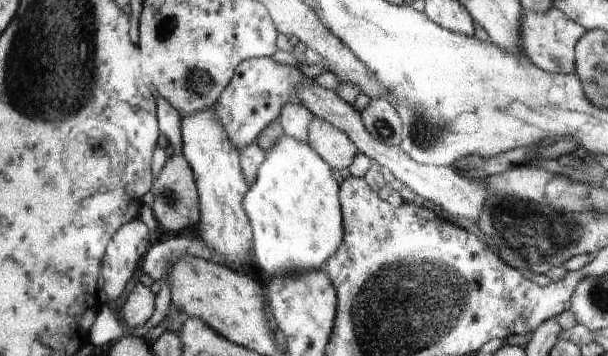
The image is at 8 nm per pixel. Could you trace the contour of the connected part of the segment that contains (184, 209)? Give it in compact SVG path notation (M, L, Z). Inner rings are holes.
M172 153L165 161L153 183L154 202L151 209L161 231L182 233L182 229L197 227L201 222L199 192L196 187L194 170L182 153Z

